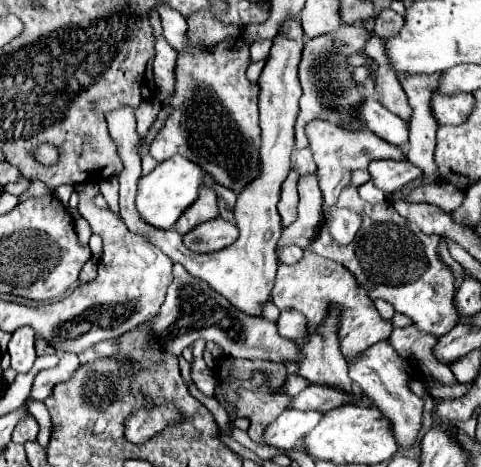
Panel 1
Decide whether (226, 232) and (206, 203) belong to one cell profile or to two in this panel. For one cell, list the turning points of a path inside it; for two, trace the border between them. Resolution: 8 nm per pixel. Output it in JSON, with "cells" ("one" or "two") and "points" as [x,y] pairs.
{"cells":"two","points":[[183,236],[186,233],[191,233],[192,229],[195,229],[198,225],[220,216]]}

